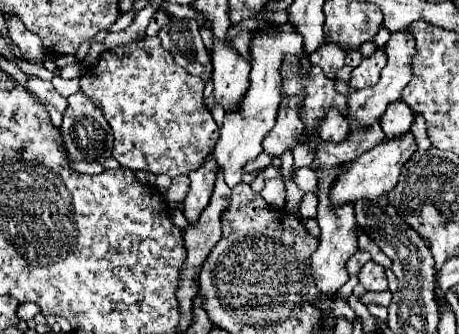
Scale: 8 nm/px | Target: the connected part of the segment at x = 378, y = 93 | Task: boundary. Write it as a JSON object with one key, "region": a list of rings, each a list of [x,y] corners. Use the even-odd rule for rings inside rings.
{"region":[[[409,32],[391,34],[391,40],[385,46],[385,54],[387,54],[387,66],[381,70],[379,82],[373,88],[363,88],[363,90],[353,92],[349,96],[345,118],[349,120],[351,126],[373,126],[373,122],[379,122],[379,118],[381,118],[381,114],[385,114],[387,106],[401,98],[403,88],[411,80],[411,68],[409,68],[409,62],[411,62],[411,56],[413,56],[411,34]]]}

